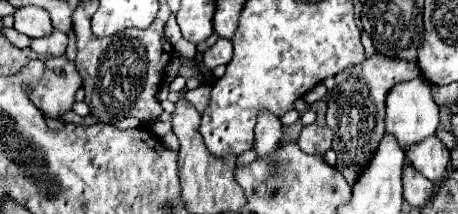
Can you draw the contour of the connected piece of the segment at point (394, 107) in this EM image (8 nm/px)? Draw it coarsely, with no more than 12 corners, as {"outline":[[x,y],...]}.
{"outline":[[422,78],[386,96],[386,134],[404,150],[434,136],[438,106]]}

